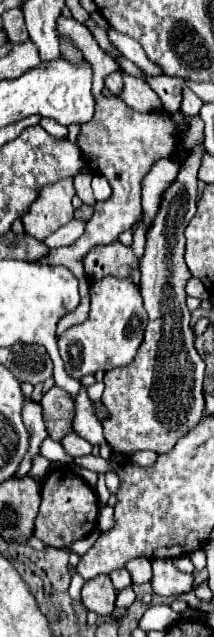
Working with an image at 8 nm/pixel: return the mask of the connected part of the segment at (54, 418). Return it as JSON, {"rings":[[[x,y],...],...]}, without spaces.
{"rings":[[[54,385],[40,401],[42,415],[46,421],[48,437],[54,441],[62,441],[72,431],[72,417],[76,415],[74,397],[68,395],[64,389]]]}

